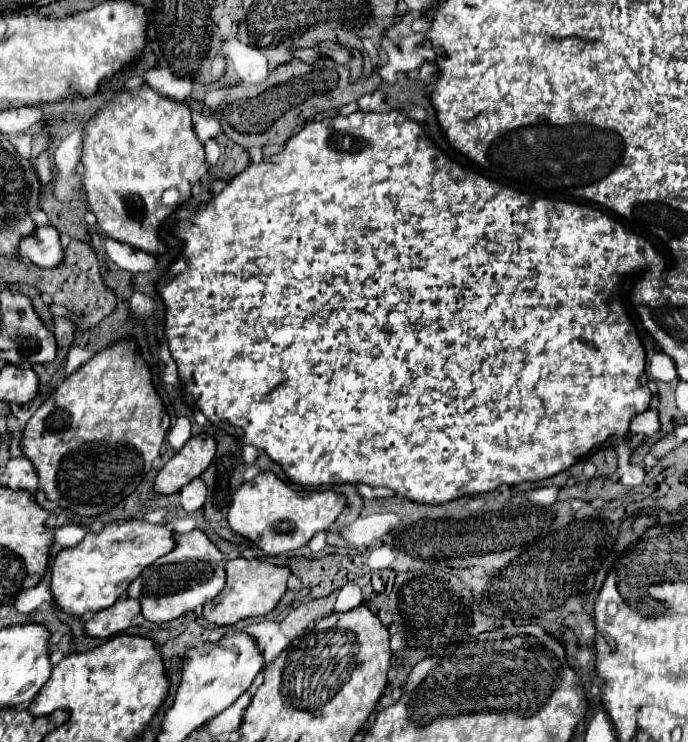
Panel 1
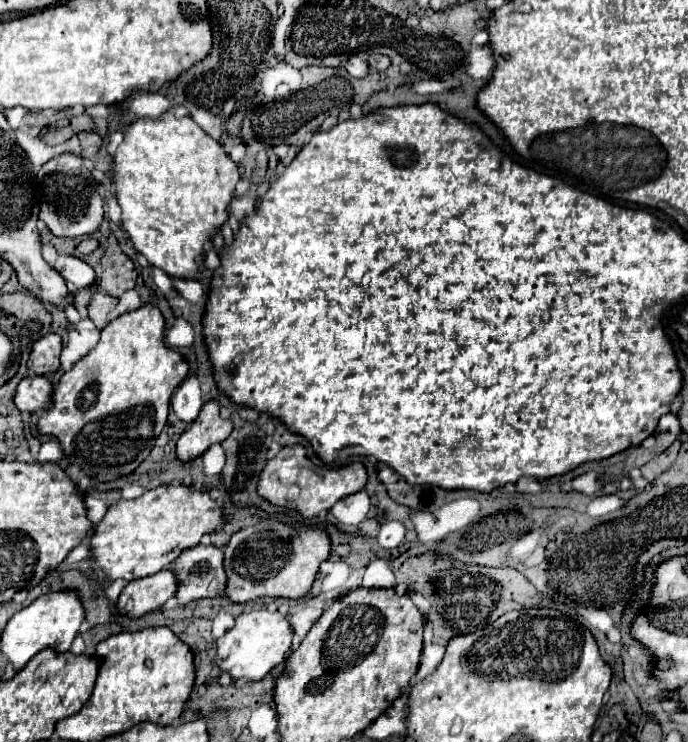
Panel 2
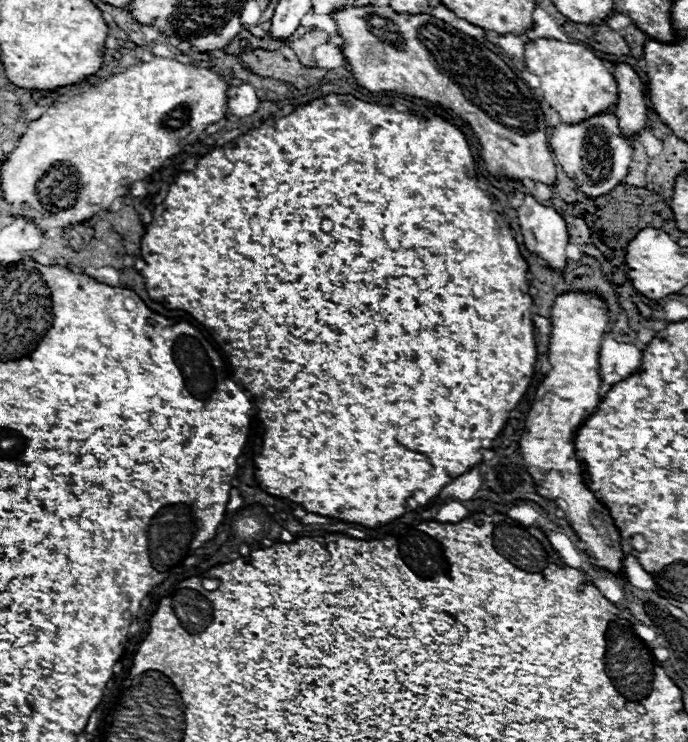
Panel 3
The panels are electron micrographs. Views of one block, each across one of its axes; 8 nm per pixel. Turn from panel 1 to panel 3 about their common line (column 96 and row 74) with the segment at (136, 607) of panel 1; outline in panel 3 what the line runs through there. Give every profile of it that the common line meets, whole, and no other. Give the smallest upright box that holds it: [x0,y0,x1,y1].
[612,62,648,136]

